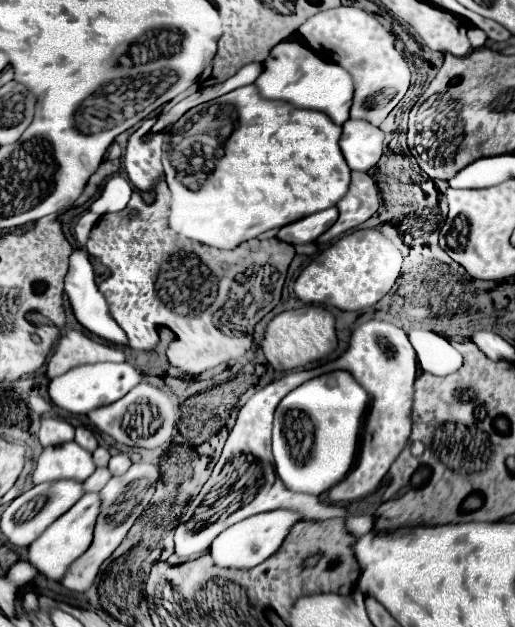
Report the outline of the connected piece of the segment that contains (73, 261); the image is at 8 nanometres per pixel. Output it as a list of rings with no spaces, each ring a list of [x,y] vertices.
[[[74,250],[72,256],[70,256],[70,270],[66,274],[66,296],[72,304],[72,310],[74,310],[74,316],[76,320],[94,336],[102,338],[102,340],[108,340],[116,346],[128,346],[126,342],[126,332],[118,326],[118,322],[110,316],[110,310],[108,310],[108,302],[104,298],[104,294],[98,290],[96,282],[94,282],[94,272],[92,272],[92,264],[90,264],[90,258],[86,254],[86,250]]]

